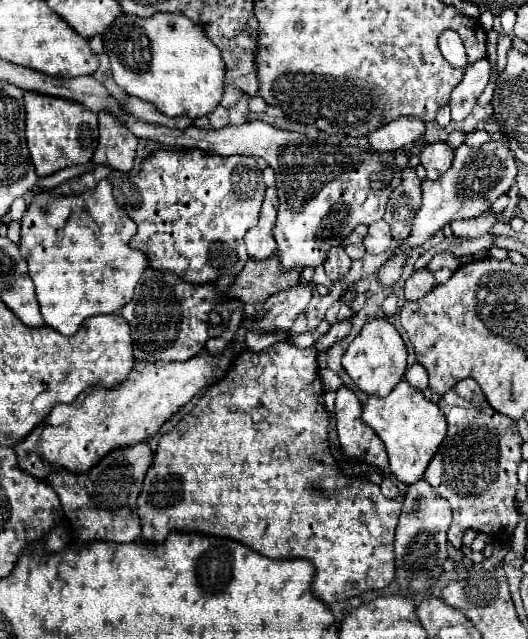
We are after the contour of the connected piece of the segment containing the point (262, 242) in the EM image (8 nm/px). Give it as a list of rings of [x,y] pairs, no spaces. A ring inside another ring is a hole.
[[[271,186],[265,192],[263,208],[259,222],[245,234],[245,246],[251,258],[269,258],[275,252],[275,238],[273,238],[273,228],[275,228],[275,218],[277,218],[277,188]]]

